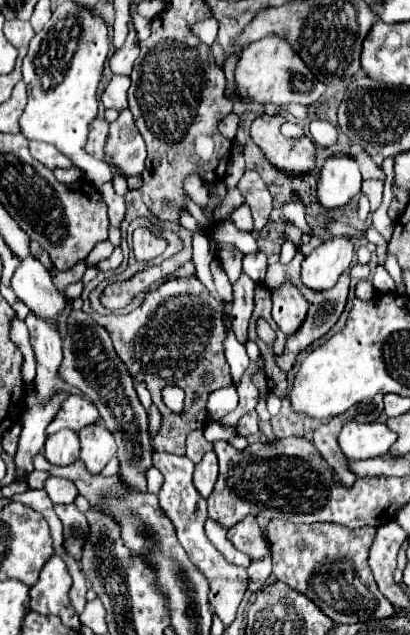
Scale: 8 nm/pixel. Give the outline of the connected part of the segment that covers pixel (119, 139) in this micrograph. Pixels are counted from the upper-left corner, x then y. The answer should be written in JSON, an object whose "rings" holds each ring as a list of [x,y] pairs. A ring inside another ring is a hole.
{"rings":[[[127,109],[121,111],[117,121],[113,121],[109,125],[109,139],[107,139],[107,145],[105,145],[105,161],[109,165],[119,167],[127,177],[129,175],[141,175],[141,171],[143,171],[143,165],[145,165],[145,141],[143,141],[141,133],[135,127],[131,111],[127,111]]]}

